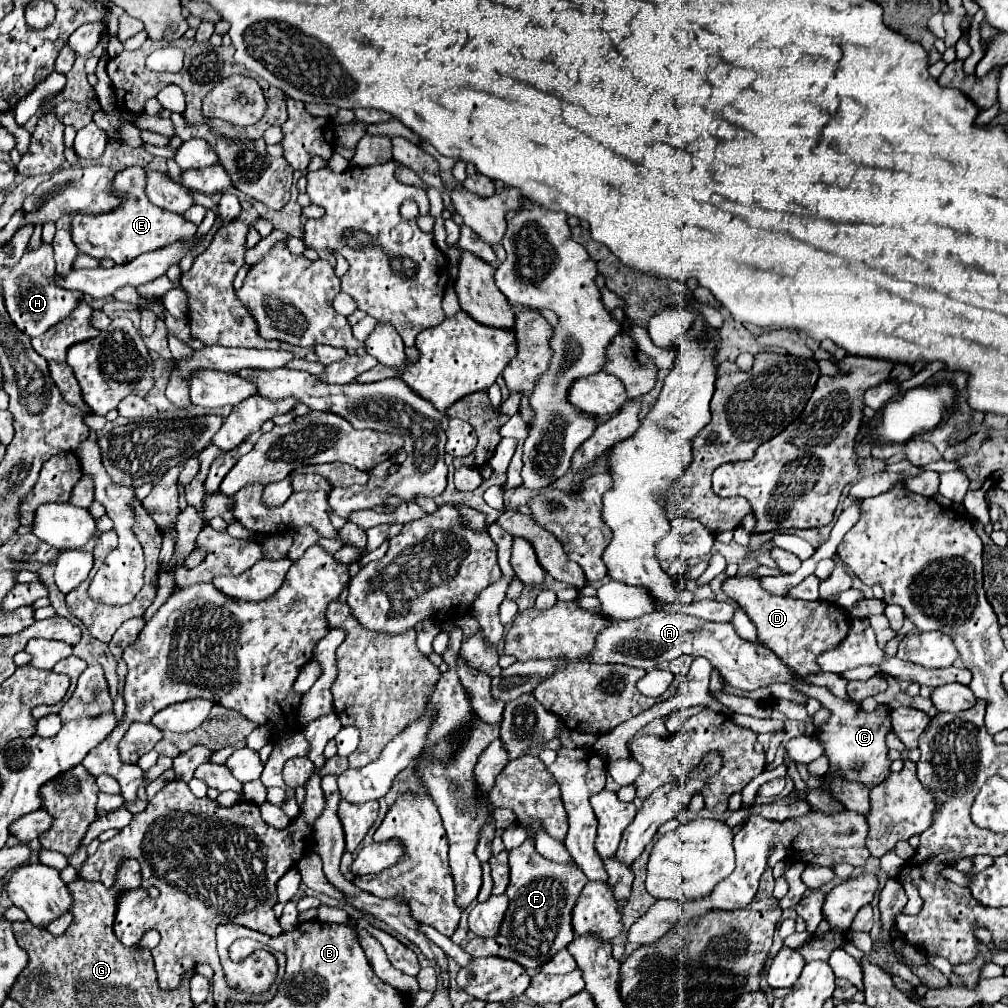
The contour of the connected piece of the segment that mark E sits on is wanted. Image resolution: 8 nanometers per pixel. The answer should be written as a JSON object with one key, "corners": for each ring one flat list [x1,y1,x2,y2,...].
{"corners":[[127,167,119,171,115,175,113,189,115,193,119,193,119,209,113,209,111,213,97,213,95,217,87,217,87,213,75,213,75,217,69,217,73,243,81,253,87,253,95,259,109,257,117,265,121,265,145,251,155,251,169,243,193,237,193,233,197,231,197,225,187,221,183,215,159,209,149,203,143,193,145,181,141,167]]}

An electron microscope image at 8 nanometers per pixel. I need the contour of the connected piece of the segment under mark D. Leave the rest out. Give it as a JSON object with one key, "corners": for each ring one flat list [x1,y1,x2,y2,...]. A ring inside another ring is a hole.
{"corners":[[737,575,723,583,723,591,733,597,749,615,753,625,757,627,757,637,761,643,765,643,771,651,775,651,795,673,807,677,819,673,817,657,819,653,825,653,827,649,835,649,843,637,847,637,851,627,849,613,827,601,801,601,791,599,787,595,771,595,765,589,761,589,759,579,753,575]]}

